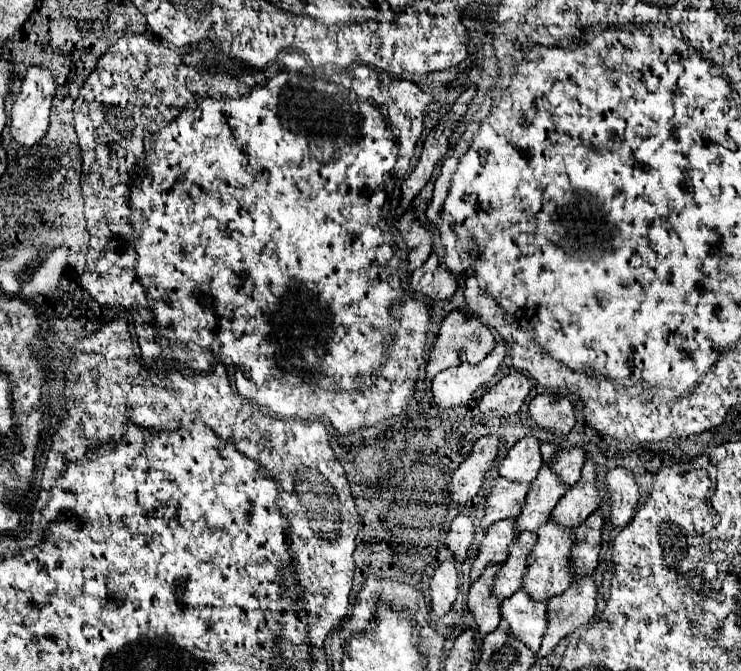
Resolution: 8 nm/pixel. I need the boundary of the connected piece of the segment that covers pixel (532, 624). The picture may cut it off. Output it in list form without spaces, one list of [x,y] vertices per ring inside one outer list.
[[[518,590],[500,604],[500,618],[508,622],[510,636],[522,640],[532,652],[538,652],[546,632],[546,602],[534,602]]]

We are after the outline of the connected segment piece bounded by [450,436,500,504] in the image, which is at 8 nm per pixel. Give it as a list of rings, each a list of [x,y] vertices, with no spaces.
[[[482,436],[476,444],[472,454],[456,468],[452,482],[450,482],[450,498],[456,504],[466,504],[476,496],[482,486],[484,472],[488,464],[496,458],[500,448],[498,436]]]

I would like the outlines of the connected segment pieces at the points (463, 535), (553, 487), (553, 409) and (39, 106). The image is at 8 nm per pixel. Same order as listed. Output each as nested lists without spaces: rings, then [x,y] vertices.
[[[458,514],[450,522],[450,532],[446,536],[446,548],[452,552],[456,562],[464,562],[464,558],[468,554],[468,544],[472,542],[472,538],[474,538],[472,518]]]
[[[542,466],[542,470],[538,472],[536,480],[530,484],[526,502],[522,506],[520,516],[516,518],[518,522],[518,532],[524,530],[538,530],[538,526],[542,526],[542,522],[546,522],[550,518],[552,508],[556,506],[556,502],[568,492],[568,486],[562,484],[548,466]]]
[[[538,394],[530,402],[530,416],[532,420],[544,428],[550,430],[556,438],[564,438],[574,428],[574,404],[568,398],[554,400],[554,394]]]
[[[28,68],[28,72],[22,78],[22,88],[16,94],[16,100],[12,104],[12,112],[10,112],[10,136],[18,146],[34,146],[40,138],[44,138],[46,130],[48,130],[48,116],[50,116],[50,102],[54,98],[54,78],[52,72],[46,68]]]

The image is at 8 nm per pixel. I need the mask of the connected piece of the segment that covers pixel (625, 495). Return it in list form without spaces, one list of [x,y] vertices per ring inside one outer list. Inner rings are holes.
[[[614,468],[606,472],[606,484],[610,490],[610,522],[614,526],[626,526],[640,500],[640,490],[634,476],[626,468]]]

